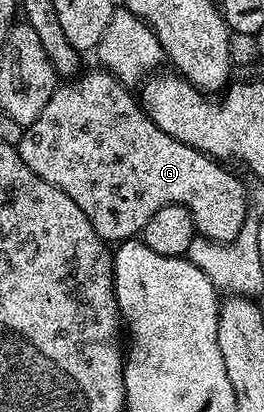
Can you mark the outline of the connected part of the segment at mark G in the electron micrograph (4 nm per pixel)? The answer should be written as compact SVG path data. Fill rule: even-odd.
M94 67L91 73L85 73L83 72L75 78L59 84L55 88L52 99L48 99L48 103L44 103L44 111L40 111L40 115L31 125L23 128L22 138L18 146L16 146L20 159L24 159L24 163L30 170L36 175L40 175L40 179L44 179L48 183L55 185L60 191L64 191L64 195L68 195L68 199L72 199L72 203L76 203L76 207L80 207L80 211L84 211L84 215L88 215L96 235L100 235L102 240L107 243L121 243L137 238L141 234L142 228L148 223L148 219L152 219L152 215L156 215L156 211L160 211L160 207L168 207L169 205L184 205L192 215L195 230L206 239L217 243L229 243L234 240L247 215L248 189L246 185L245 187L242 186L241 179L236 174L229 173L222 166L225 164L219 163L215 158L202 153L199 149L188 147L184 143L172 139L172 135L160 131L160 127L156 127L156 123L152 123L152 119L146 116L139 98L135 94L133 97L130 94L133 92L122 82L116 80L111 73L107 73L101 67Z

